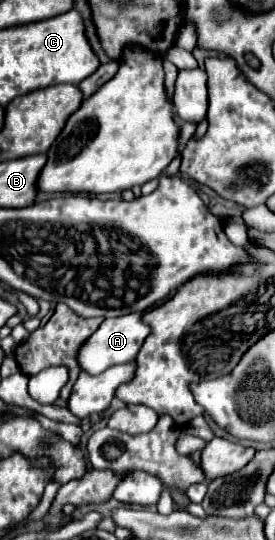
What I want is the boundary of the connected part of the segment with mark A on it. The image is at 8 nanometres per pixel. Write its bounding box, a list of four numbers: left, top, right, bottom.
[81,312,151,374]

